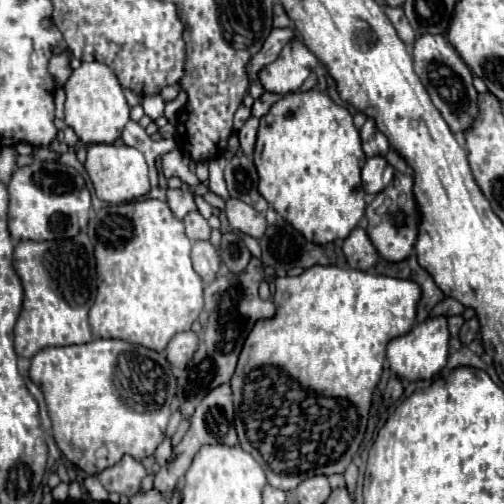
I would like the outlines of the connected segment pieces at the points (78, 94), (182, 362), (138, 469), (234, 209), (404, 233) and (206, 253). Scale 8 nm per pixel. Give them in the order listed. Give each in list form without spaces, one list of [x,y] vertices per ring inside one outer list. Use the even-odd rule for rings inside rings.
[[[98,61],[82,63],[78,69],[74,69],[64,89],[66,89],[64,121],[68,127],[74,129],[74,133],[80,137],[84,145],[98,145],[98,143],[112,145],[122,135],[122,129],[130,119],[130,107],[110,67]]]
[[[184,331],[184,333],[174,335],[172,341],[168,343],[166,359],[170,361],[172,367],[184,369],[196,349],[198,349],[198,335],[194,331]]]
[[[124,455],[116,465],[104,469],[96,477],[108,493],[118,493],[118,495],[132,497],[134,493],[140,491],[142,479],[146,477],[146,469],[134,457]]]
[[[226,199],[226,217],[232,229],[242,231],[246,235],[252,235],[254,239],[262,237],[262,231],[266,231],[266,217],[264,213],[256,211],[248,203],[240,199]]]
[[[396,173],[394,181],[390,183],[390,187],[386,187],[384,191],[380,191],[374,201],[366,207],[366,219],[368,219],[368,237],[374,243],[376,251],[386,257],[386,261],[402,261],[408,259],[414,243],[416,243],[416,235],[418,235],[418,207],[412,195],[412,177]]]
[[[194,241],[192,265],[204,283],[212,283],[216,279],[216,273],[220,267],[220,257],[210,241]]]

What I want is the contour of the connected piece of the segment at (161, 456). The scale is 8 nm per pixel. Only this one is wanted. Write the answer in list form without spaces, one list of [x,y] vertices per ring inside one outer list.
[[[164,439],[164,441],[158,445],[156,453],[154,453],[156,463],[158,463],[158,465],[164,465],[164,463],[170,459],[170,455],[172,455],[172,445],[170,445],[170,439]]]

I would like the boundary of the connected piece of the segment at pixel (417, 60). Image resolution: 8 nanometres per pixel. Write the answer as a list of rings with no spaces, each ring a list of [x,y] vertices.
[[[420,35],[412,45],[412,57],[414,57],[414,71],[420,77],[422,85],[432,97],[432,103],[446,119],[448,127],[458,133],[466,131],[470,127],[474,115],[478,113],[476,107],[476,89],[472,85],[472,71],[466,67],[466,63],[460,59],[460,55],[454,51],[454,47],[444,39],[444,35]]]

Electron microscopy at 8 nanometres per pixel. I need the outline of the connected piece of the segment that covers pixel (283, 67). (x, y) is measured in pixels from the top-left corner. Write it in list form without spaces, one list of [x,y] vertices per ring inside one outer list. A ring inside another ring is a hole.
[[[294,39],[290,49],[286,45],[274,63],[258,71],[258,81],[266,91],[286,95],[298,91],[316,65],[318,61],[314,61],[314,55],[306,49],[306,45]]]

